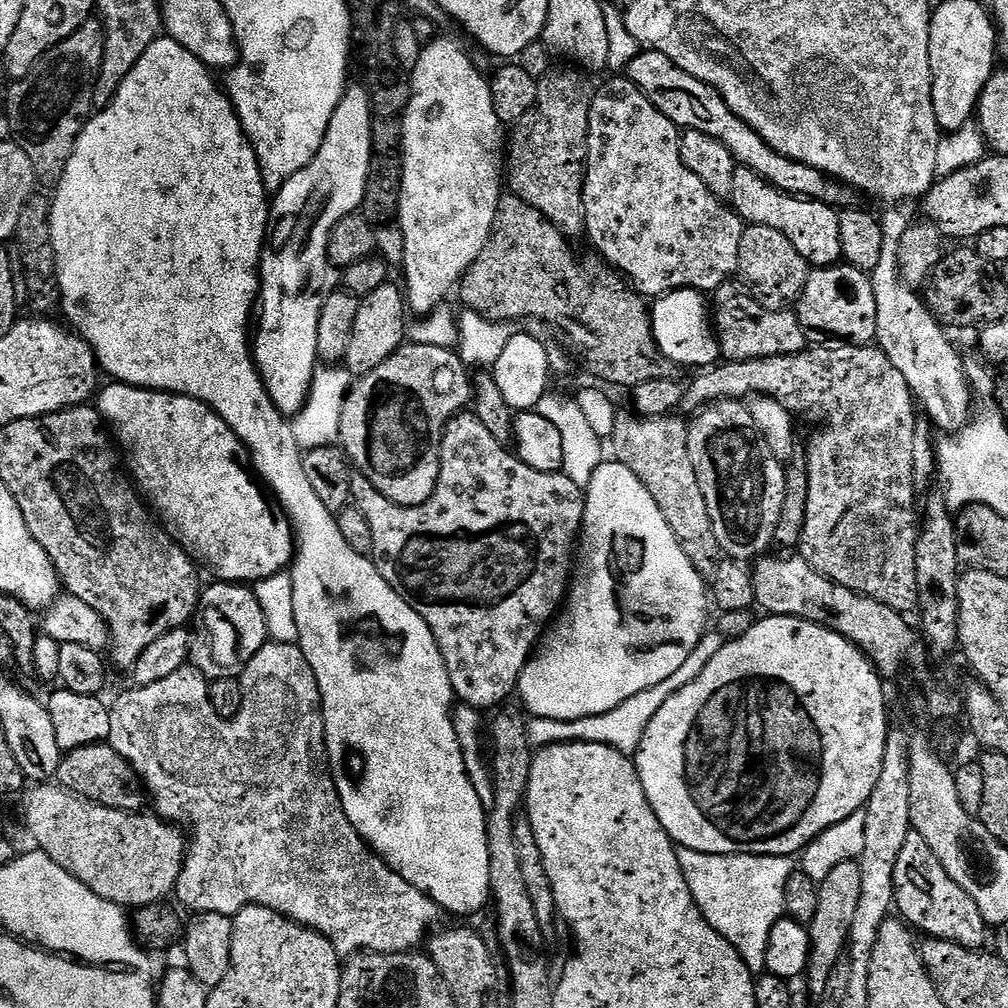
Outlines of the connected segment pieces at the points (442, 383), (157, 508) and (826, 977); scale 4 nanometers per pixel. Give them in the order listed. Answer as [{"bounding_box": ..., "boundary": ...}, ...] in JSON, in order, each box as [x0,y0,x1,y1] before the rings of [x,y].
[{"bounding_box":[339,342,473,508],"boundary":[[[406,342],[393,356],[386,358],[386,362],[382,362],[382,366],[378,366],[378,370],[370,370],[370,374],[359,377],[352,387],[348,389],[348,397],[344,399],[344,405],[342,406],[342,426],[340,427],[339,443],[342,445],[344,453],[348,455],[353,469],[359,475],[365,476],[383,496],[390,498],[390,502],[400,504],[404,508],[413,508],[414,506],[422,506],[434,494],[436,483],[440,477],[440,440],[444,437],[444,431],[448,423],[459,412],[465,411],[472,402],[473,377],[470,372],[468,376],[467,371],[469,372],[469,369],[464,361],[460,359],[453,349]]]},{"bounding_box":[98,382,294,582],"boundary":[[[112,382],[109,385],[109,388],[101,387],[99,389],[98,401],[100,400],[100,404],[98,403],[98,411],[103,416],[105,425],[110,429],[111,435],[114,437],[115,443],[126,461],[127,471],[130,473],[135,487],[146,501],[147,507],[158,517],[164,531],[169,532],[173,540],[184,547],[189,556],[195,558],[201,565],[204,563],[216,575],[213,577],[224,582],[255,582],[265,580],[271,576],[277,576],[280,572],[285,571],[294,559],[292,524],[279,503],[273,502],[269,493],[262,487],[261,481],[252,467],[252,453],[233,434],[230,426],[226,426],[226,422],[222,417],[213,408],[203,404],[200,400],[195,400],[189,396],[178,396],[175,392],[157,392],[147,388],[136,388],[133,384],[119,382]]]},{"bounding_box":[806,861,862,997],"boundary":[[[857,861],[842,862],[842,866],[834,866],[830,875],[819,881],[820,893],[818,894],[818,914],[814,914],[808,928],[808,937],[812,940],[812,949],[808,959],[806,973],[807,991],[813,997],[823,996],[826,982],[830,982],[830,973],[834,966],[845,959],[846,949],[849,947],[851,927],[854,926],[854,916],[857,913],[859,895],[862,894],[862,870]]]}]

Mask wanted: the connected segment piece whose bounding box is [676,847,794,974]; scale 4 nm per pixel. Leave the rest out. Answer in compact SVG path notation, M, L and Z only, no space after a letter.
M681 847L676 853L678 866L682 866L682 874L706 922L738 950L753 974L763 973L768 967L772 931L785 915L784 895L786 882L794 871L793 861L786 856L715 856Z

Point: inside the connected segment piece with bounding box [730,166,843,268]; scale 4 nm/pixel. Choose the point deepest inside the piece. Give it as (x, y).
(814, 227)

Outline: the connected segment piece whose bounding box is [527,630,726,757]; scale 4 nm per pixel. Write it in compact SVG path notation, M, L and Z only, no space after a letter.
M719 630L705 631L698 646L694 646L690 658L686 658L686 662L682 662L680 669L674 670L674 674L670 674L670 678L666 678L666 682L658 682L658 686L650 686L650 690L642 690L642 694L634 694L634 698L626 698L626 702L614 706L614 710L610 710L606 714L594 714L590 718L578 718L577 720L532 716L527 723L529 741L532 743L533 749L549 748L552 744L594 742L602 746L610 746L627 756L635 757L638 746L642 742L642 734L646 734L646 726L650 726L650 718L654 718L654 714L658 714L658 710L662 710L666 698L678 694L678 690L682 690L682 686L690 686L690 682L694 682L694 678L698 678L698 674L702 674L702 670L706 670L710 658L714 658L714 654L718 654L718 650L722 650L724 643L726 643L726 639Z

